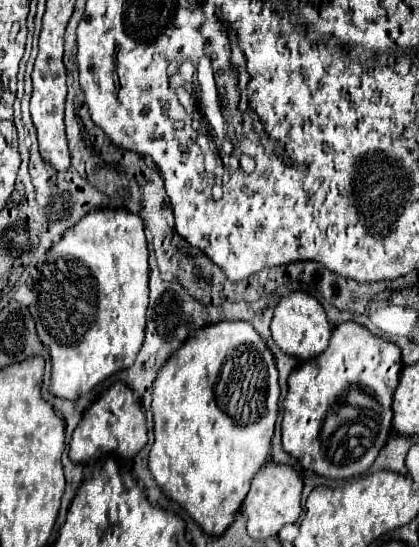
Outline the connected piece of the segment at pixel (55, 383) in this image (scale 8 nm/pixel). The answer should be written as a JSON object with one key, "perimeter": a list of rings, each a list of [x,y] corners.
{"perimeter":[[[128,209],[90,211],[90,213],[86,213],[86,217],[82,217],[82,221],[78,221],[78,225],[70,227],[64,233],[64,237],[50,249],[50,253],[46,253],[46,263],[38,271],[40,271],[38,279],[34,281],[36,301],[30,303],[30,313],[36,321],[36,331],[38,331],[40,341],[50,349],[50,357],[52,357],[52,385],[50,385],[50,391],[60,399],[74,401],[74,399],[86,395],[92,387],[102,383],[112,373],[130,367],[134,363],[140,347],[142,347],[144,325],[146,325],[146,307],[148,307],[148,251],[146,251],[146,237],[144,237],[144,221]]]}

